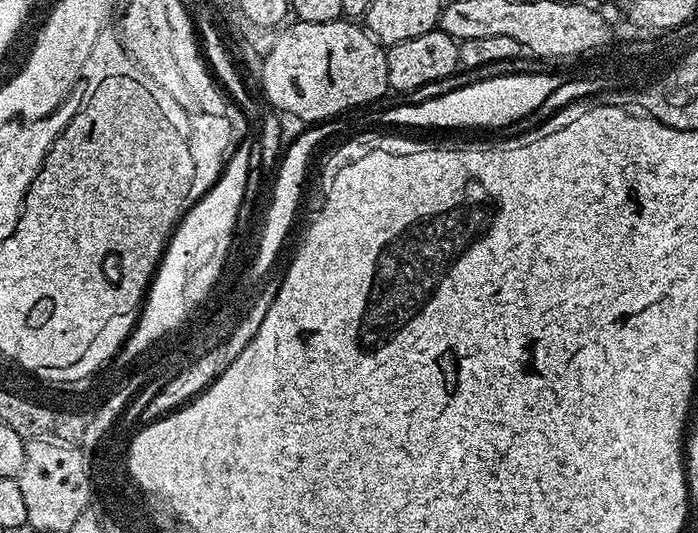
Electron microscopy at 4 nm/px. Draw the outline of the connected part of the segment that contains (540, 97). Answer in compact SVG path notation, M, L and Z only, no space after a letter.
M544 72L492 76L454 88L416 104L402 104L376 112L372 120L376 124L396 124L418 128L491 128L491 130L497 130L534 113L536 108L542 105L542 102L565 81L563 75Z

